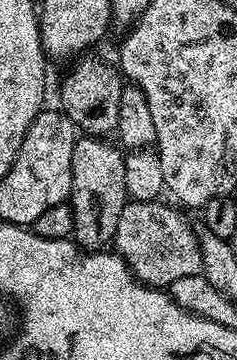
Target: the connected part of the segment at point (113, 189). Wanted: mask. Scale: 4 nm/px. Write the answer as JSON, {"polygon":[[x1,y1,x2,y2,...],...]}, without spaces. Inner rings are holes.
{"polygon":[[88,135,77,138,71,155,72,187,69,204,73,213,72,238,82,250,99,251,113,240,119,216,129,202,125,158,124,152,110,140]]}

